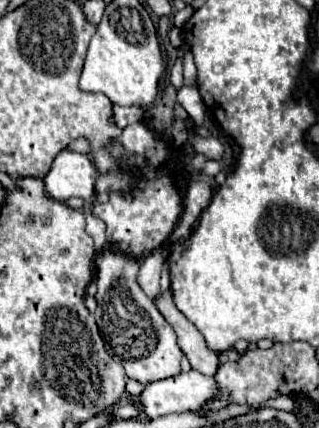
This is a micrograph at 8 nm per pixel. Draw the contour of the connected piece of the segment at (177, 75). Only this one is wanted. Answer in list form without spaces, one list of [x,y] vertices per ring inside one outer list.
[[[183,47],[177,49],[177,59],[175,65],[171,67],[171,83],[175,85],[175,89],[183,85]]]

